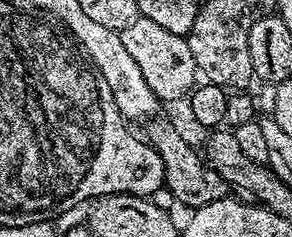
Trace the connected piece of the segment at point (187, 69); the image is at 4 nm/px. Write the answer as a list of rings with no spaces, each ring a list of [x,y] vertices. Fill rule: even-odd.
[[[142,17],[135,19],[133,25],[125,28],[121,34],[126,50],[145,75],[146,84],[164,104],[175,103],[178,99],[186,100],[190,96],[197,83],[197,68],[193,61],[193,49],[189,49],[184,36],[161,29],[157,21]]]

